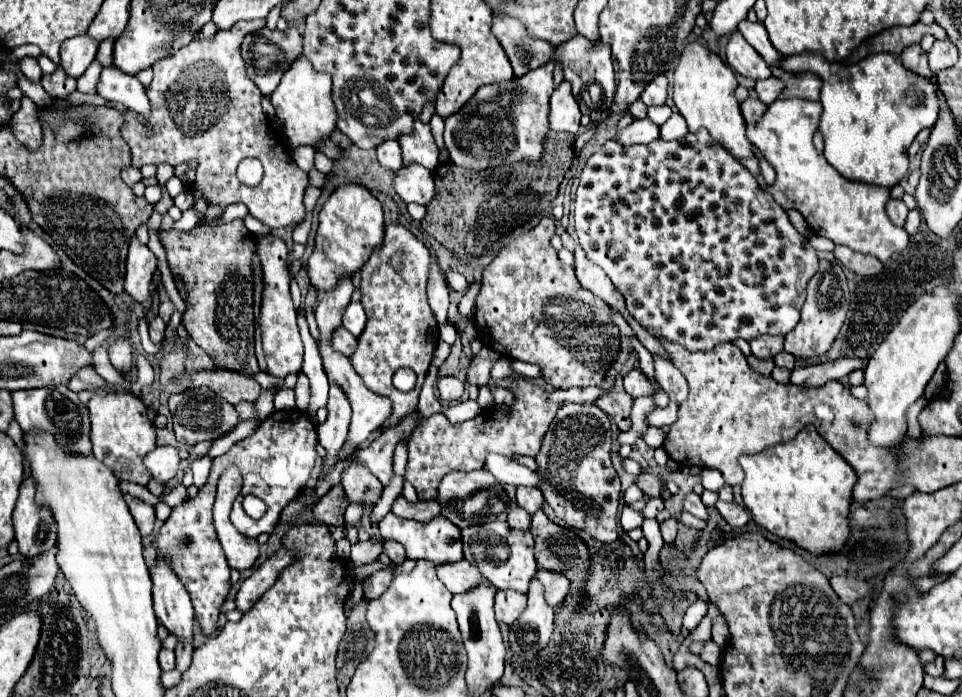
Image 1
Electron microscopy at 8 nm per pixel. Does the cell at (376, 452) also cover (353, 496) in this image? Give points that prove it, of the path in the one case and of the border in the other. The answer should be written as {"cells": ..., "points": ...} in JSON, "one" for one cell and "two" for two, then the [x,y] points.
{"cells":"two","points":[[354,452],[354,458],[359,463],[367,466],[368,470],[385,487]]}

